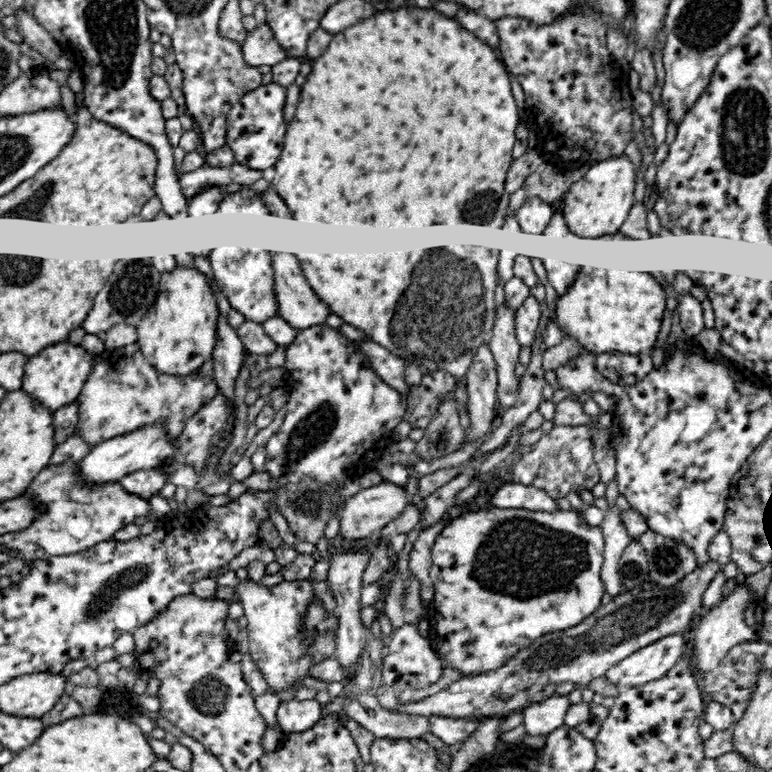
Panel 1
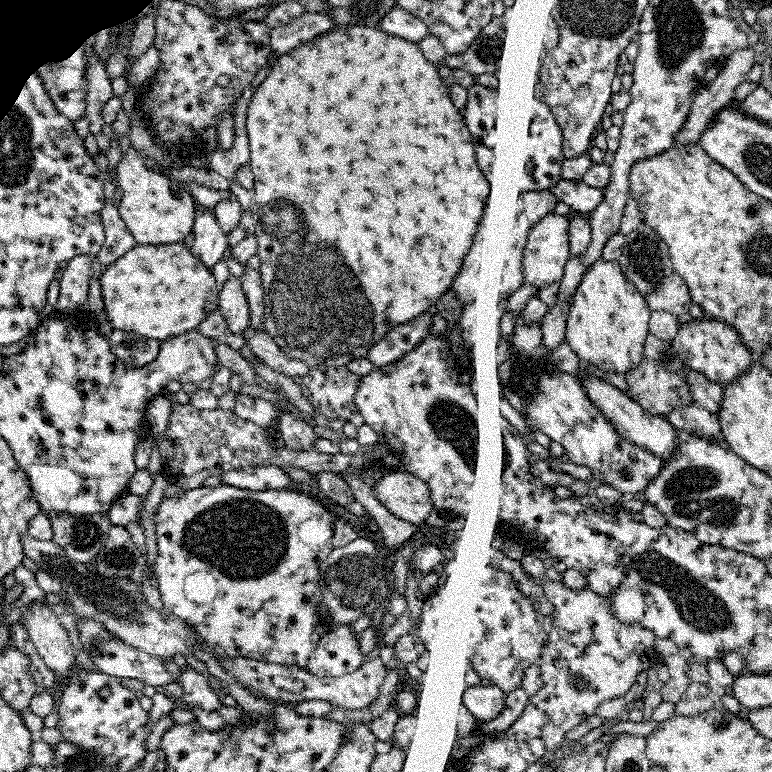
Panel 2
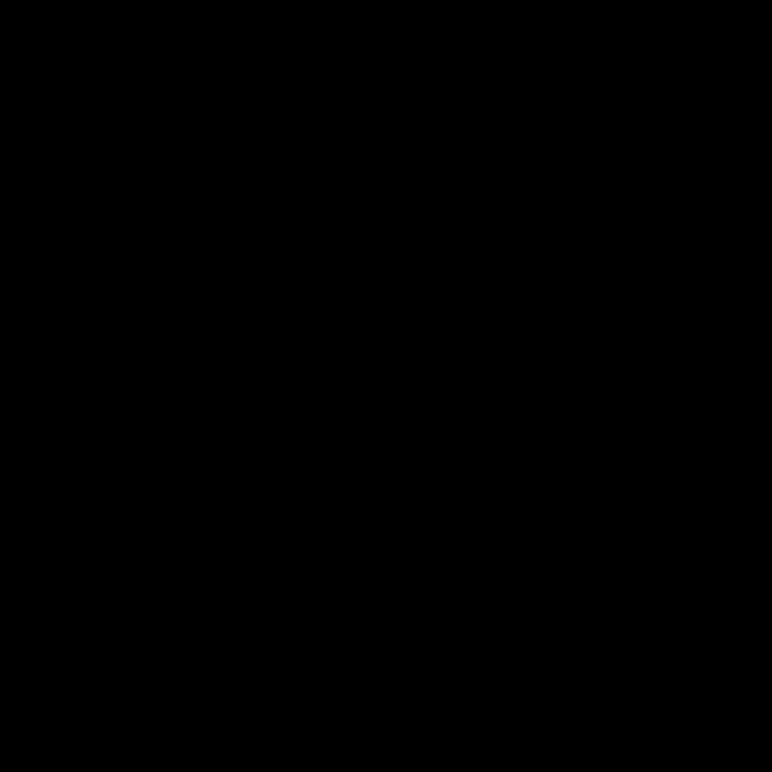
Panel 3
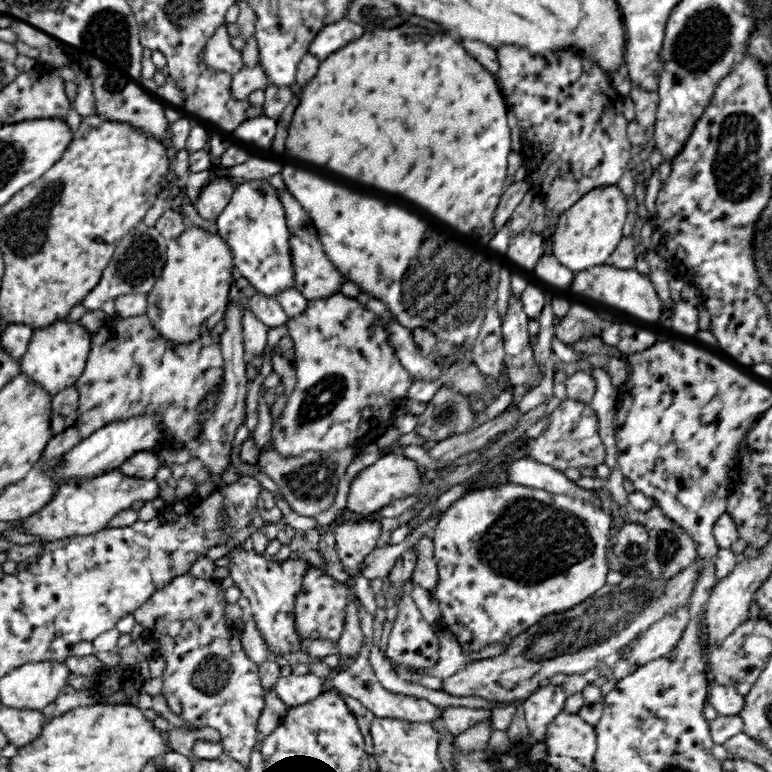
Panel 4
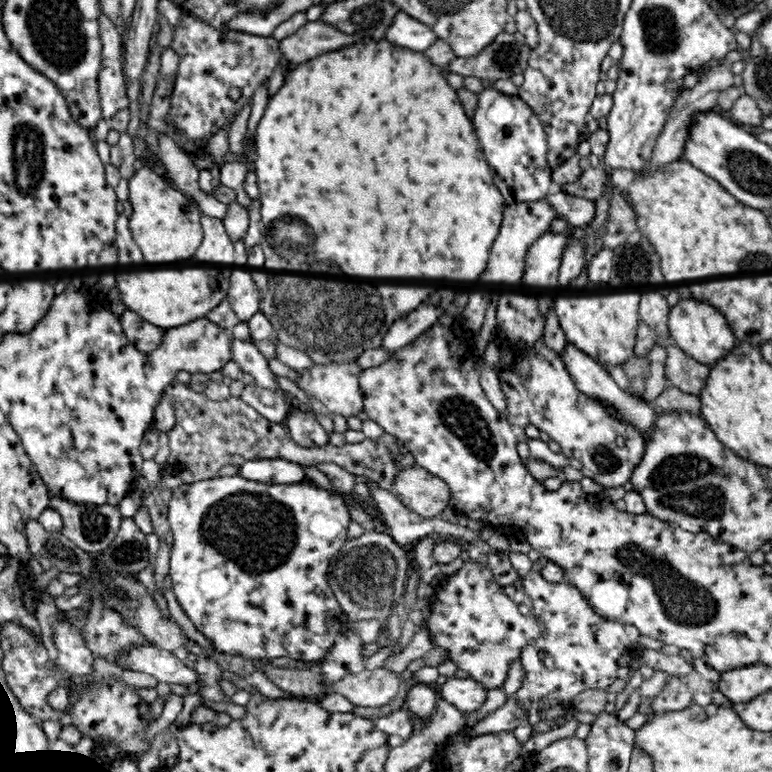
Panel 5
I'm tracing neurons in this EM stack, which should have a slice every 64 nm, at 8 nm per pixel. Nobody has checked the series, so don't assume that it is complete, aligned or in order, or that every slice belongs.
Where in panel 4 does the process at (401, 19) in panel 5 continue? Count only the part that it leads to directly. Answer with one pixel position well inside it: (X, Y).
(332, 37)

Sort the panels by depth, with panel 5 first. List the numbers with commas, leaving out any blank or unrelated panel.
5, 2, 1, 4

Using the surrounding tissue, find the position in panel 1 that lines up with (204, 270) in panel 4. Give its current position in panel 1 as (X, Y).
(196, 302)

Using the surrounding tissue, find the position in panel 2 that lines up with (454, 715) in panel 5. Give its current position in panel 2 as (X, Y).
(471, 724)

